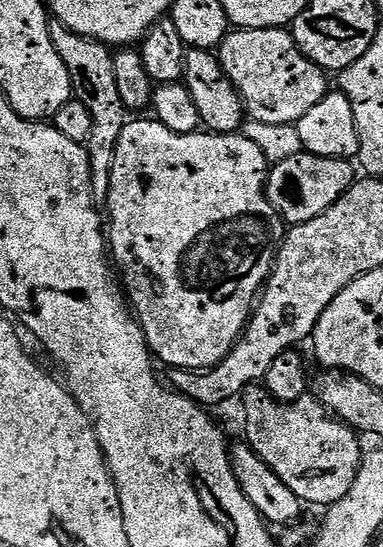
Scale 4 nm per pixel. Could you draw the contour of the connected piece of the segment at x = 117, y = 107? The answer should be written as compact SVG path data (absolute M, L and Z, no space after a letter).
M58 21L51 23L50 36L54 40L54 48L58 48L58 56L62 56L70 72L75 101L86 104L94 120L94 128L86 149L88 163L92 169L92 195L97 204L104 204L108 201L116 141L118 136L122 136L122 128L126 121L126 109L119 96L118 80L115 79L113 51L103 42L82 36Z

